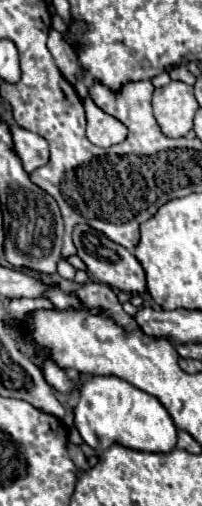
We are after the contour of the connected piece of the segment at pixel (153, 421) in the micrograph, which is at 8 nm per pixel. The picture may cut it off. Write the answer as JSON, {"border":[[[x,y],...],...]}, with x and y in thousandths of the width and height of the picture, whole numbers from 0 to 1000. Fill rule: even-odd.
{"border":[[[455,745],[396,769],[386,800],[366,804],[366,844],[386,848],[416,875],[505,895],[545,879],[584,875],[634,887],[733,895],[832,895],[871,883],[881,848],[792,800],[792,792],[614,749],[584,745]]]}

